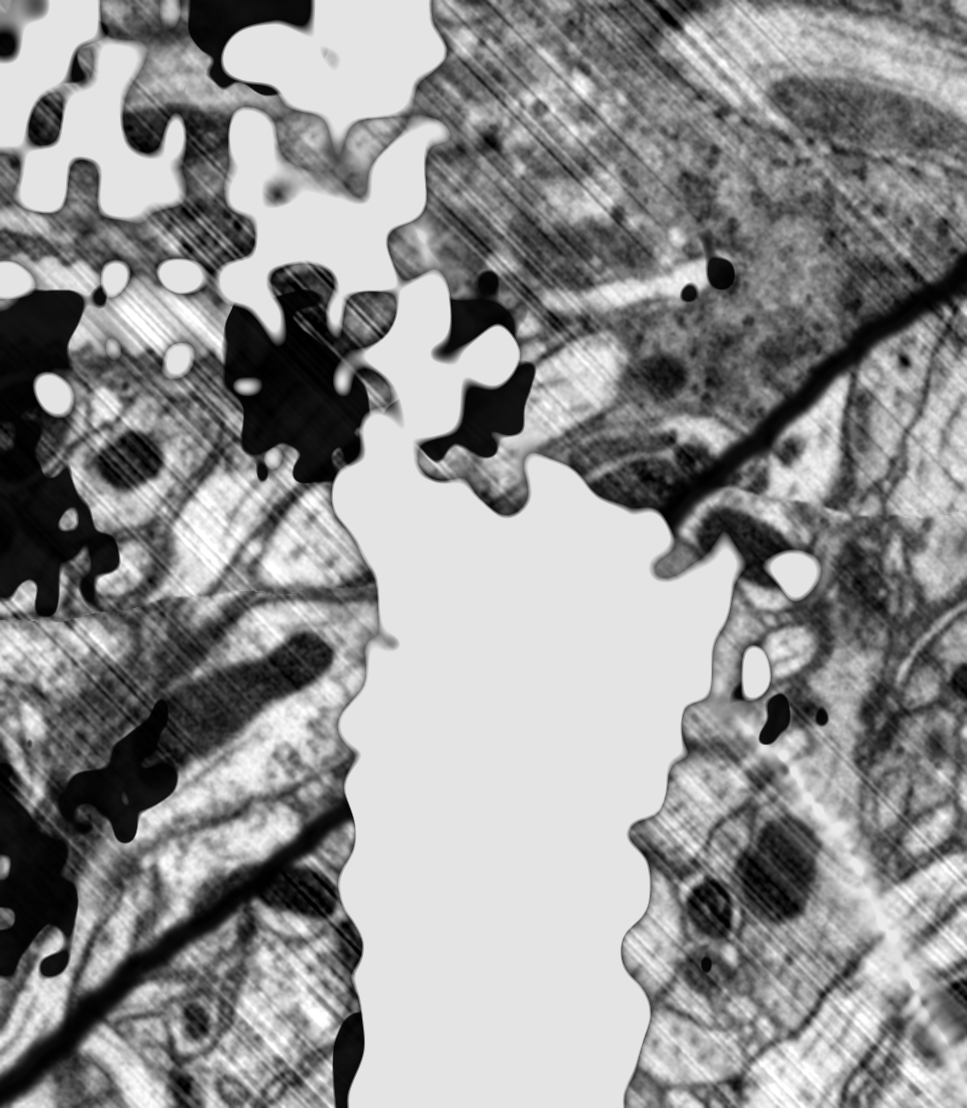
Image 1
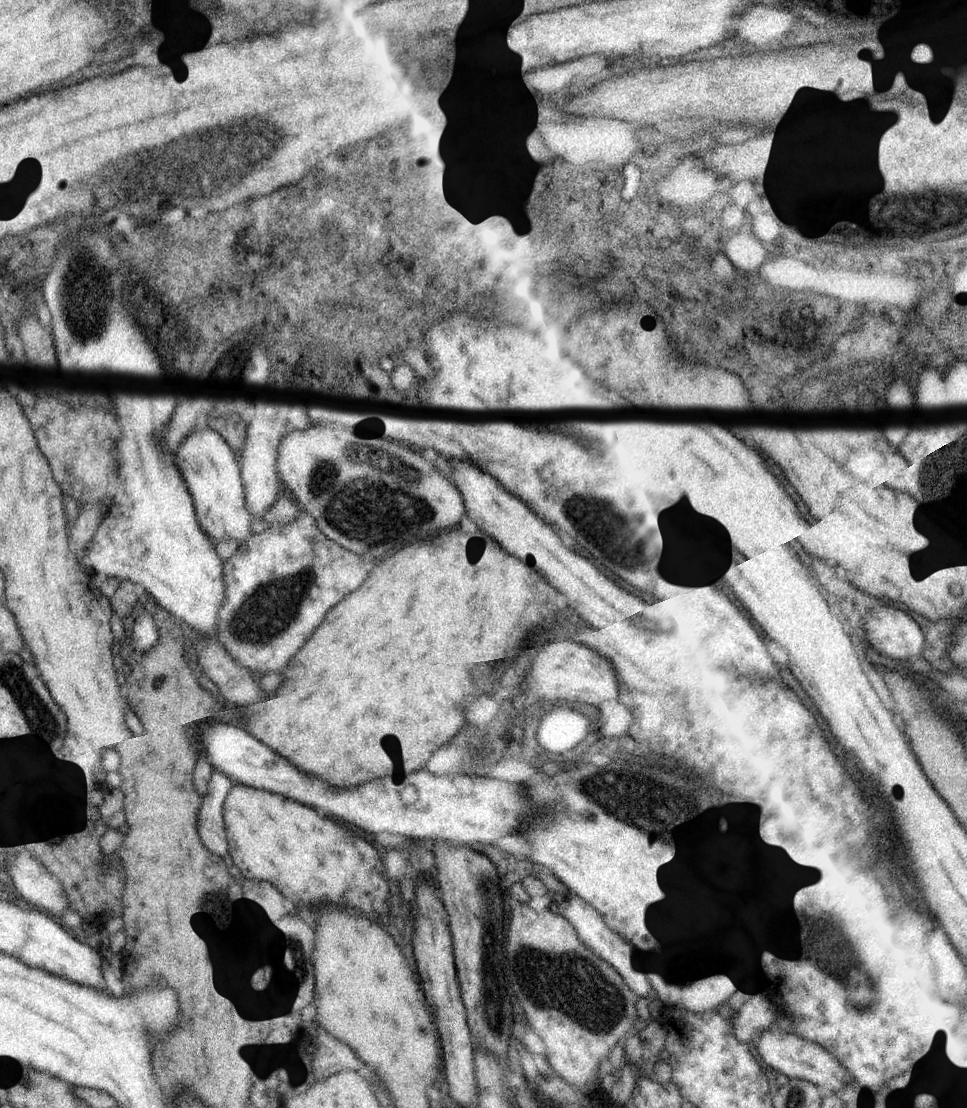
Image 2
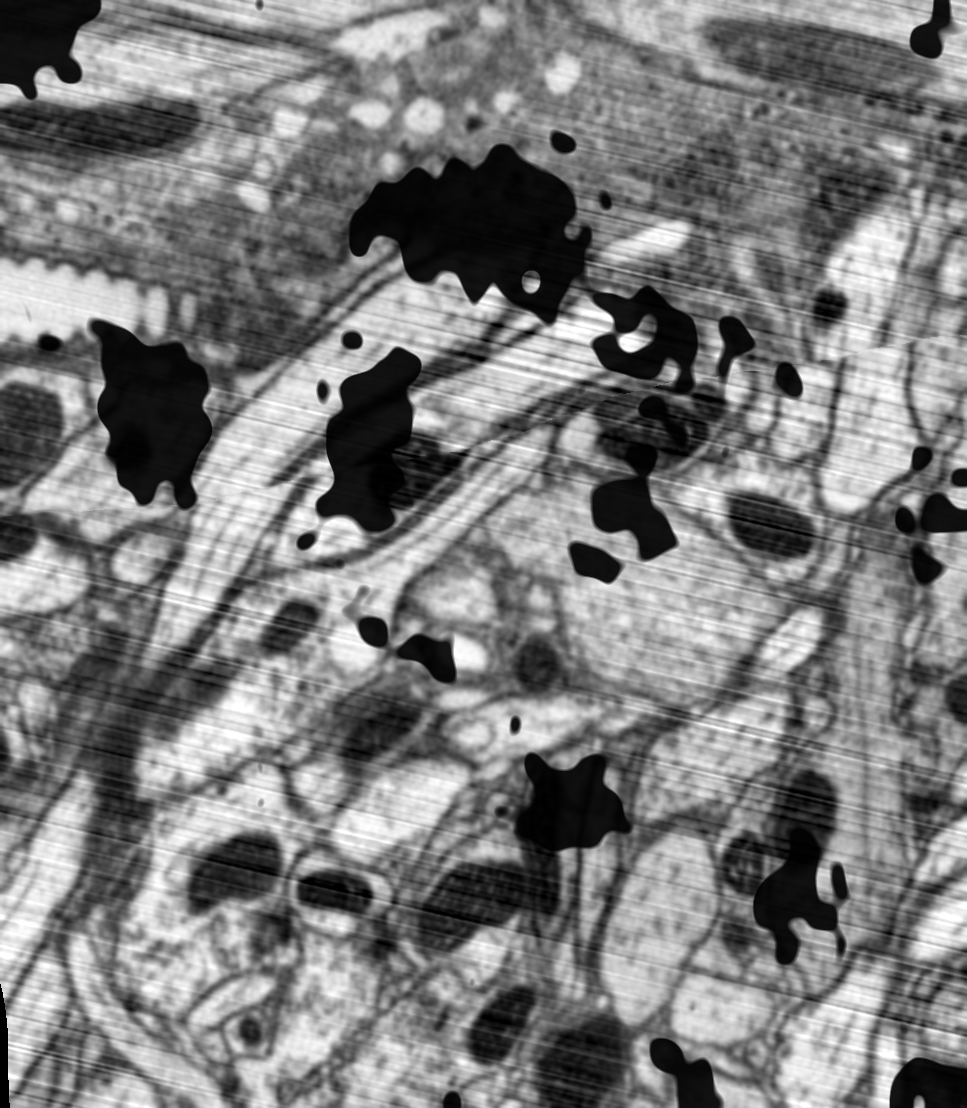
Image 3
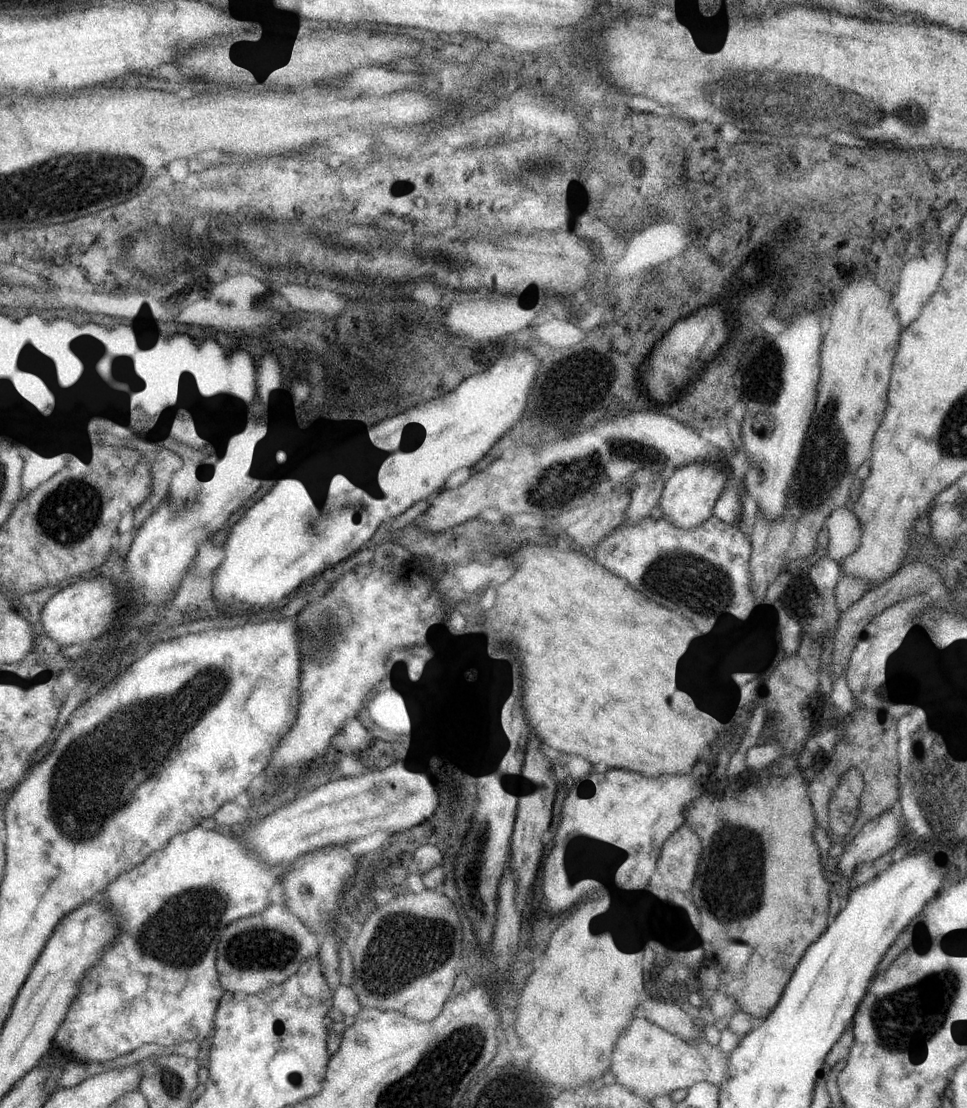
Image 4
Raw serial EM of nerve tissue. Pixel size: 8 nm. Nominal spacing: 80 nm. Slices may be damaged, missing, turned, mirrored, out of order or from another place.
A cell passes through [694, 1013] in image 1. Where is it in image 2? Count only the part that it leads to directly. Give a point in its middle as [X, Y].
[332, 1056]

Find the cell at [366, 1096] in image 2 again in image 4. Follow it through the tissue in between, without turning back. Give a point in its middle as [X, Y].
[647, 1059]

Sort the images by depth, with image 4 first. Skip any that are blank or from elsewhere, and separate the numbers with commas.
4, 1, 3, 2

